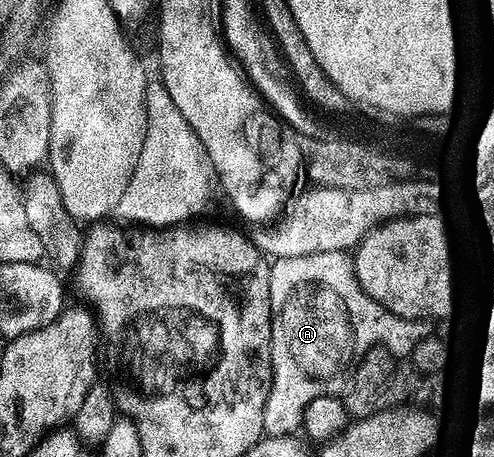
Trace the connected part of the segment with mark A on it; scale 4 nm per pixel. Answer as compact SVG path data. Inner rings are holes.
M318 252L296 258L282 256L271 261L268 273L270 274L270 310L272 311L272 385L266 398L266 410L262 414L262 426L264 436L291 436L301 431L306 406L310 406L314 398L333 395L337 391L335 389L336 376L342 375L344 371L347 373L353 367L354 361L363 356L365 352L371 352L377 346L383 345L380 343L391 332L396 332L402 327L402 321L393 312L386 310L378 302L374 302L374 298L365 294L360 283L356 281L356 266L353 257L348 252Z

